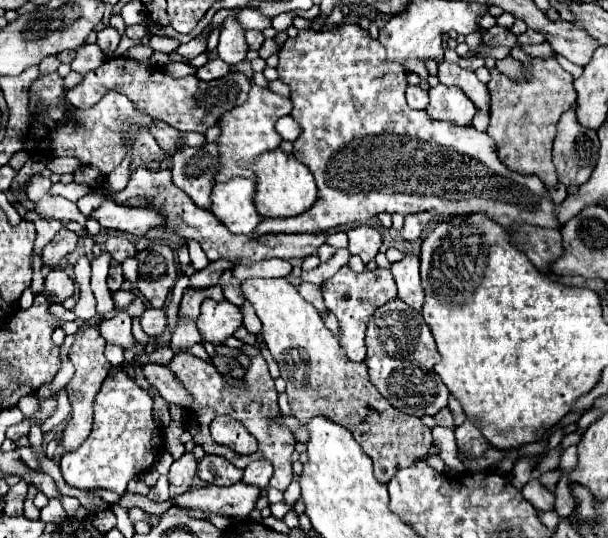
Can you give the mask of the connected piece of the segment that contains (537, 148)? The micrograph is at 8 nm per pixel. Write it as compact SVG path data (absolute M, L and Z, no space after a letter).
M533 58L525 80L499 78L499 72L491 70L487 88L491 94L491 122L487 134L493 138L501 162L521 176L537 176L549 190L557 188L559 178L551 162L551 148L561 114L577 100L573 76L565 72L555 58Z

